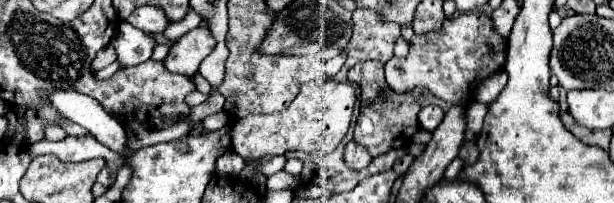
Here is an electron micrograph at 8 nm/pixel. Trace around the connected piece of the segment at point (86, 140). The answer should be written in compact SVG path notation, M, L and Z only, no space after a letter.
M86 134L80 138L66 136L64 140L58 140L58 142L42 140L30 146L29 153L32 158L45 154L56 154L64 162L82 162L82 160L102 157L114 174L124 166L124 158L126 158L102 146L92 134Z

